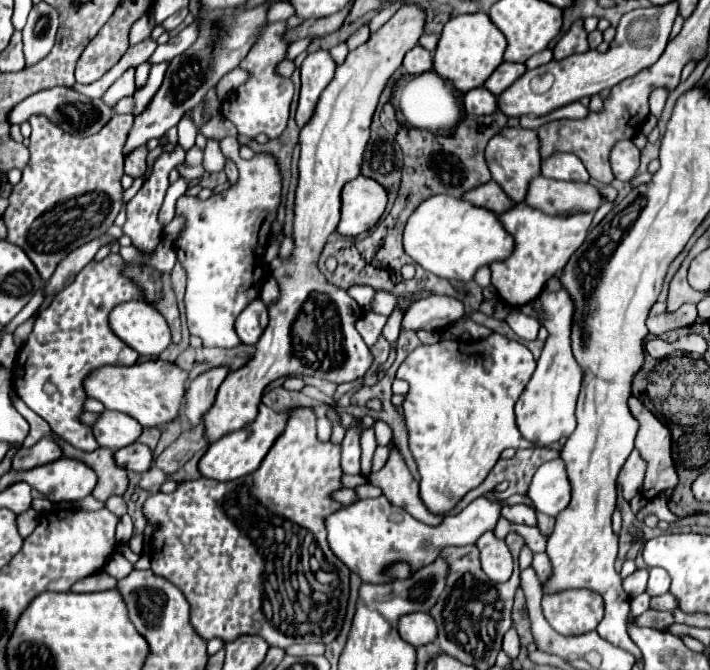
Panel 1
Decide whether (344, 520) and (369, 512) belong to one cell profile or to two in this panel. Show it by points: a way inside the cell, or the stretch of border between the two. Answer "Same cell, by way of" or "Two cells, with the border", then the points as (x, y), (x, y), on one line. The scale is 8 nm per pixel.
Same cell, by way of (358, 520)

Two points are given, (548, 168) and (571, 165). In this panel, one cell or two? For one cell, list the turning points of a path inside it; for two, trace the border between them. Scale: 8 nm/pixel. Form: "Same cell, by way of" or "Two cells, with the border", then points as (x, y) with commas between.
Same cell, by way of (558, 163)

